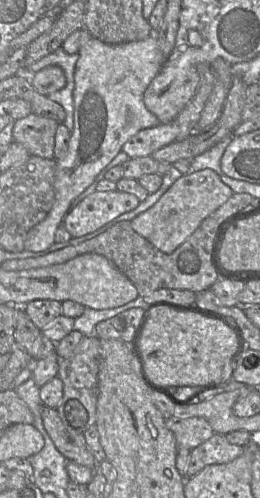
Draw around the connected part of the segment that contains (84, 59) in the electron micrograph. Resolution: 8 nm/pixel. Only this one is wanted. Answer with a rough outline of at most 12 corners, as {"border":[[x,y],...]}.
{"border":[[82,28],[74,127],[40,252],[123,145],[160,124],[143,94],[166,57],[156,34],[106,44]]}

